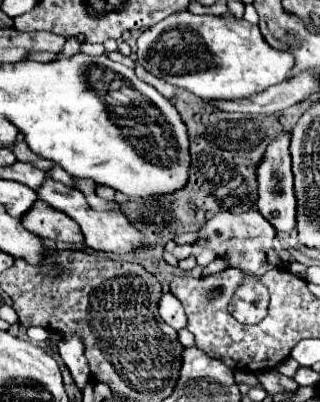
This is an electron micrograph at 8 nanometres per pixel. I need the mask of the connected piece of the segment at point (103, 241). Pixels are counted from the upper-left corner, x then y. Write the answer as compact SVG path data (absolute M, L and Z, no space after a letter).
M45 179L43 185L37 189L37 197L51 205L53 209L59 209L63 211L65 215L69 215L71 219L77 221L77 225L81 227L83 231L83 237L85 237L85 245L91 247L91 249L101 249L101 251L117 251L117 253L127 253L139 245L143 245L143 235L127 221L127 217L117 211L117 209L111 209L111 211L95 211L85 195L79 191L79 189L73 189L73 187L67 187L63 185L61 181L53 181L53 179Z

